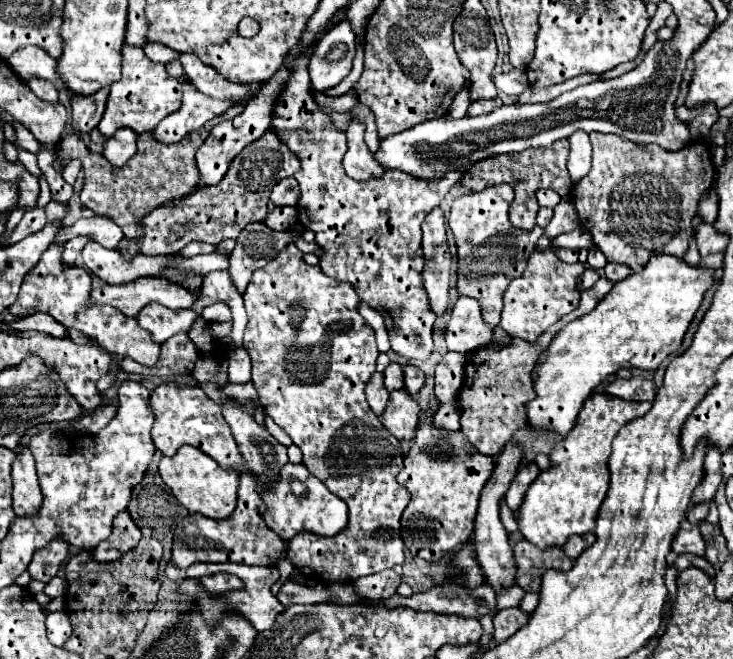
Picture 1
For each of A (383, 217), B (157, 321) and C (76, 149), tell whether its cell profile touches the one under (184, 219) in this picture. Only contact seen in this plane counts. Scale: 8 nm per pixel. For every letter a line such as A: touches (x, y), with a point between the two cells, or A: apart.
A: touches (291, 151)
B: apart
C: touches (154, 209)

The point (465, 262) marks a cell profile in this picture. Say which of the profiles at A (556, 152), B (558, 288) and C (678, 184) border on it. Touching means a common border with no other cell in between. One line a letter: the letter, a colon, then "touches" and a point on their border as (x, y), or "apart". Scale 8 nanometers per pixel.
A: touches (509, 206)
B: touches (509, 284)
C: touches (575, 209)

